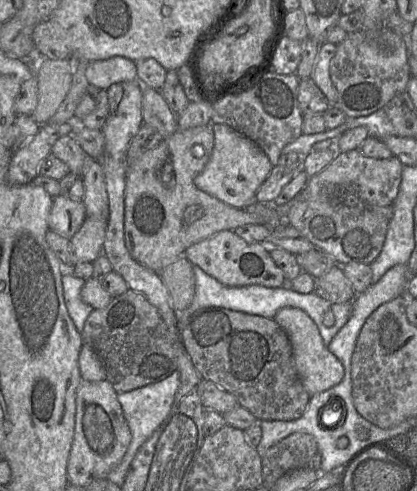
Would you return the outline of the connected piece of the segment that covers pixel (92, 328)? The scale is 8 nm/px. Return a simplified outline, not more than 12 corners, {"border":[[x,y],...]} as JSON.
{"border":[[130,288],[85,321],[118,394],[177,370],[178,328]]}

